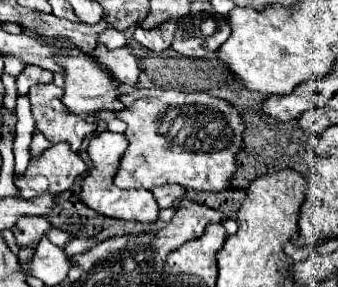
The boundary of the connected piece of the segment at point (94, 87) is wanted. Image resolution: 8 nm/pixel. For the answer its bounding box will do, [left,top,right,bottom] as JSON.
[60,48,126,114]

